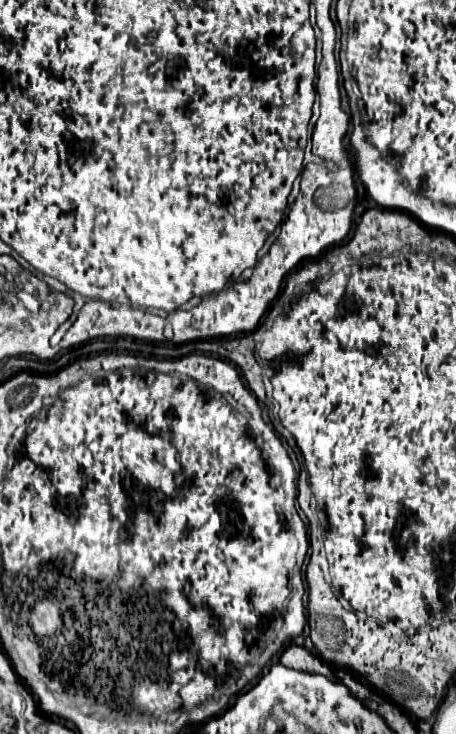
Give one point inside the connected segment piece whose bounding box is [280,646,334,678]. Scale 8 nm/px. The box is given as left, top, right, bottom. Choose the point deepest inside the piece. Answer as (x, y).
(296, 657)

